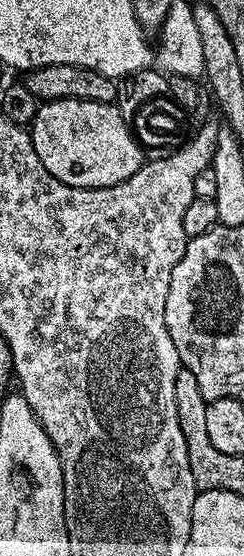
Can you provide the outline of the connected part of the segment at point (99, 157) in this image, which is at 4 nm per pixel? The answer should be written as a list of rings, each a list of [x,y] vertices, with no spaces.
[[[78,98],[41,102],[31,123],[31,133],[43,168],[68,186],[107,188],[128,181],[143,165],[142,143],[137,141],[116,104]]]

